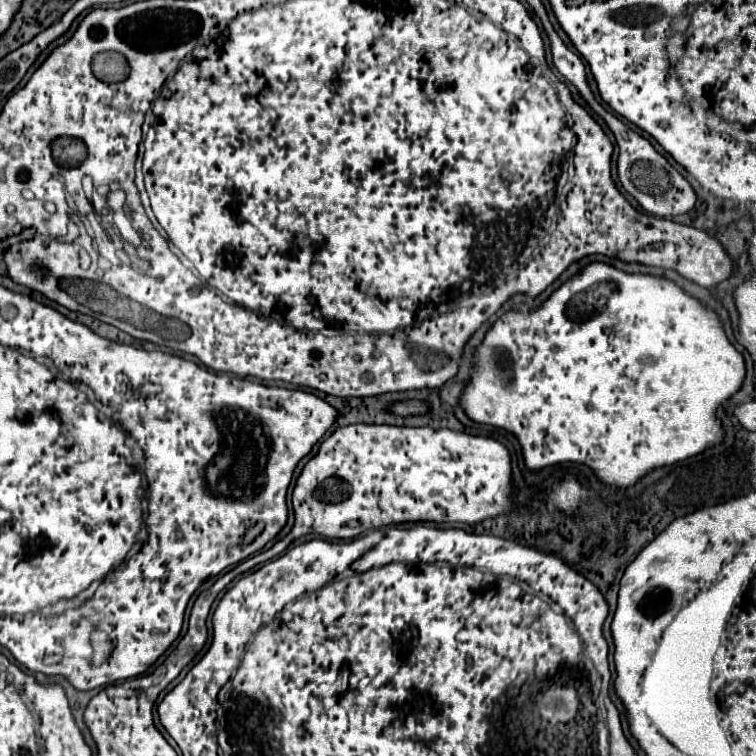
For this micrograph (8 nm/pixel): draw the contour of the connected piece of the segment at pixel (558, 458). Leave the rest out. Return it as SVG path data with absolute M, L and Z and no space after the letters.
M593 262L579 276L567 280L559 290L551 294L551 298L541 308L533 312L509 310L507 314L503 314L501 320L497 320L497 324L493 324L493 328L487 332L483 344L477 348L475 360L477 366L461 398L461 406L471 420L493 424L517 434L523 446L527 468L537 470L559 462L583 462L597 472L601 482L611 486L631 486L637 482L637 478L641 478L655 466L685 460L721 442L723 430L715 418L715 410L723 400L727 400L729 396L733 396L733 392L741 388L741 380L745 378L745 360L741 352L735 350L733 344L727 340L721 322L713 310L705 308L699 300L687 296L675 282L669 282L665 278L653 278L647 274L625 274L621 270L617 272L617 268L603 262Z

